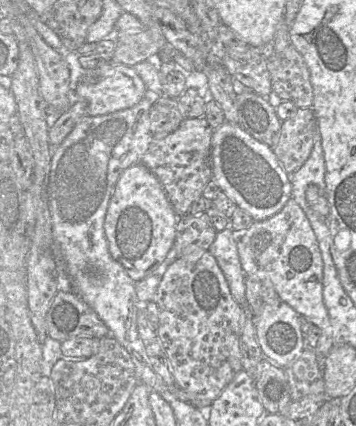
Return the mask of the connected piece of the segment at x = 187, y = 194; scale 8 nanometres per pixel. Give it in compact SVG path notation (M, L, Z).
M205 117L184 119L178 129L162 139L153 138L141 163L146 166L160 181L163 189L179 216L189 214L193 202L202 196L203 190L213 180L212 136L214 130Z

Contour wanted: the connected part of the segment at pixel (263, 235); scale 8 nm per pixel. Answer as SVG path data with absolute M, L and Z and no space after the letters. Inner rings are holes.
M291 197L284 207L273 216L264 220L253 221L243 233L238 235L238 253L246 276L260 282L269 280L281 300L289 304L299 315L306 317L321 330L321 336L314 350L323 367L324 358L334 346L333 328L327 308L323 302L322 254L315 233L303 209Z

